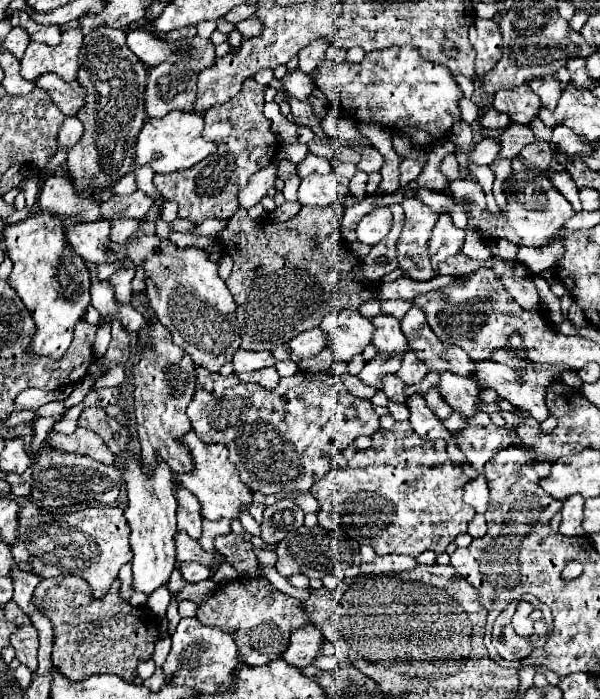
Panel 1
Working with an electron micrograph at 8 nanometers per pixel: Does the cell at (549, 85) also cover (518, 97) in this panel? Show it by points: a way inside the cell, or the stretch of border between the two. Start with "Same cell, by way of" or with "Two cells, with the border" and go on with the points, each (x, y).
Two cells, with the border (528, 84), (529, 88), (533, 90), (535, 94), (539, 95), (539, 98), (543, 103), (543, 107)

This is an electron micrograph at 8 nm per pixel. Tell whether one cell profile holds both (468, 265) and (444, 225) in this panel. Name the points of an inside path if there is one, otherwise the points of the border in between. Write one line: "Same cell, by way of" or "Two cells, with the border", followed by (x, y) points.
Two cells, with the border (435, 268), (437, 267), (437, 264), (440, 264), (441, 262), (444, 262), (445, 260), (452, 258), (453, 256), (455, 256), (455, 254), (460, 253)

